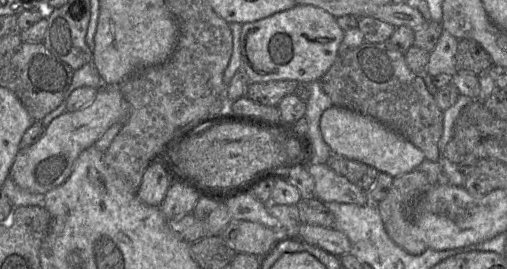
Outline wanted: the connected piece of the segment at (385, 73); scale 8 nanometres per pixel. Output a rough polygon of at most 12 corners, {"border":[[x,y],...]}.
{"border":[[389,42],[338,55],[319,80],[439,161],[443,111]]}

